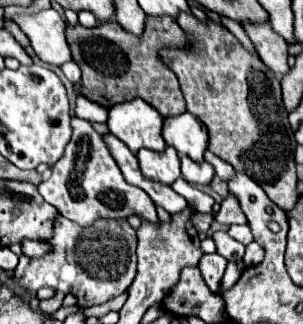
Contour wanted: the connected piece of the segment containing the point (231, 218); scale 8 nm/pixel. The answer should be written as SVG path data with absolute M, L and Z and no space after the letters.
M229 195L223 203L221 203L221 209L217 211L215 215L215 221L221 223L221 225L243 225L245 223L245 215L243 211L239 209L239 203L233 195Z

